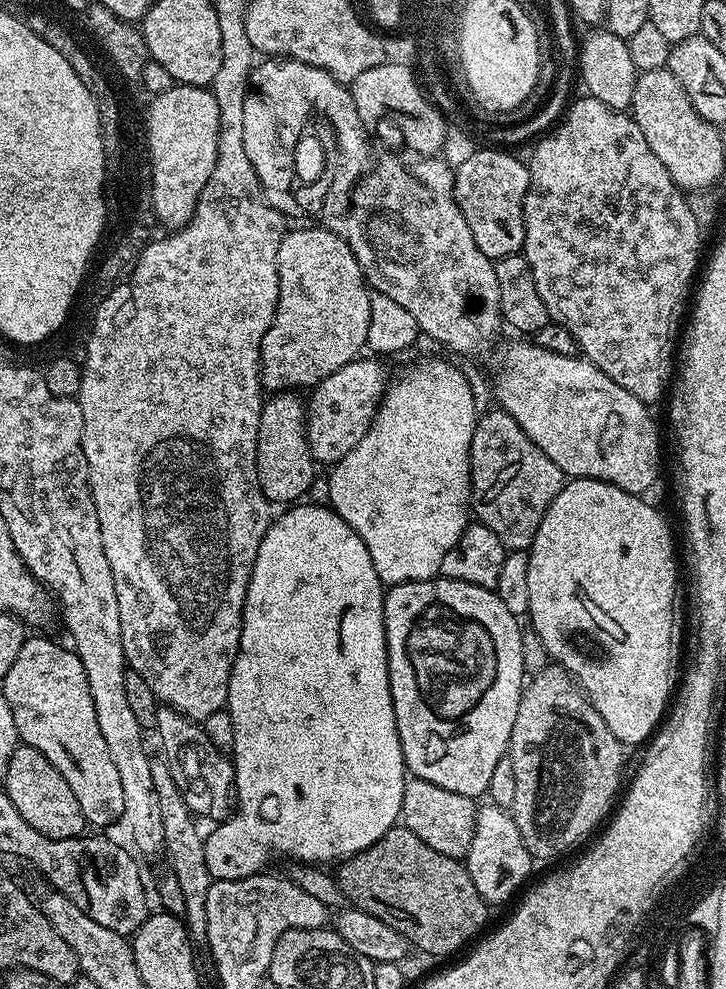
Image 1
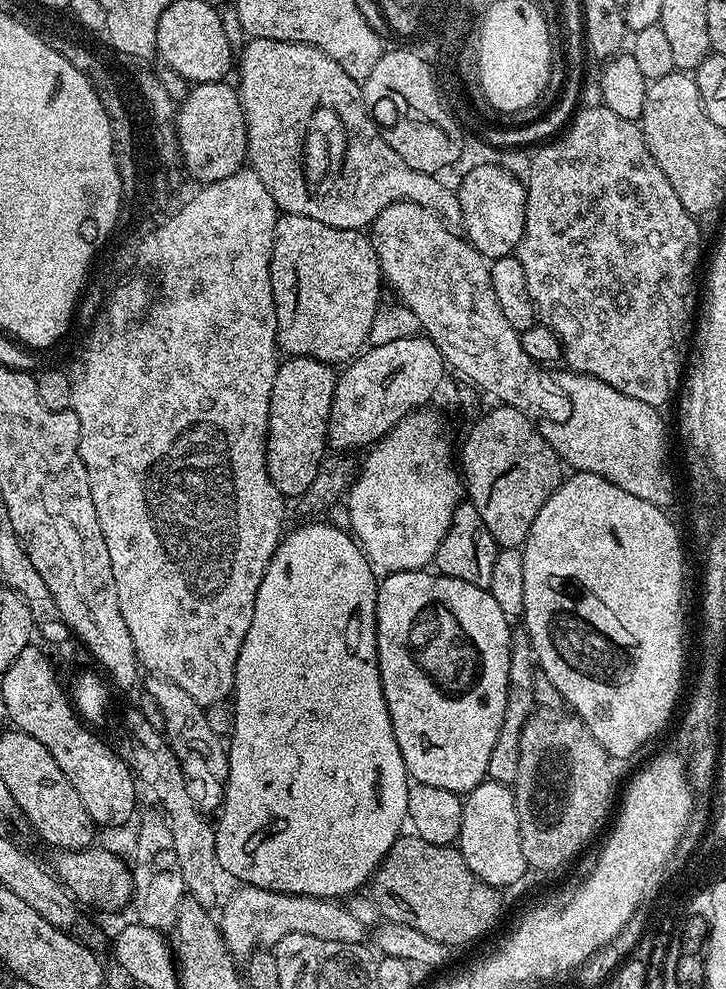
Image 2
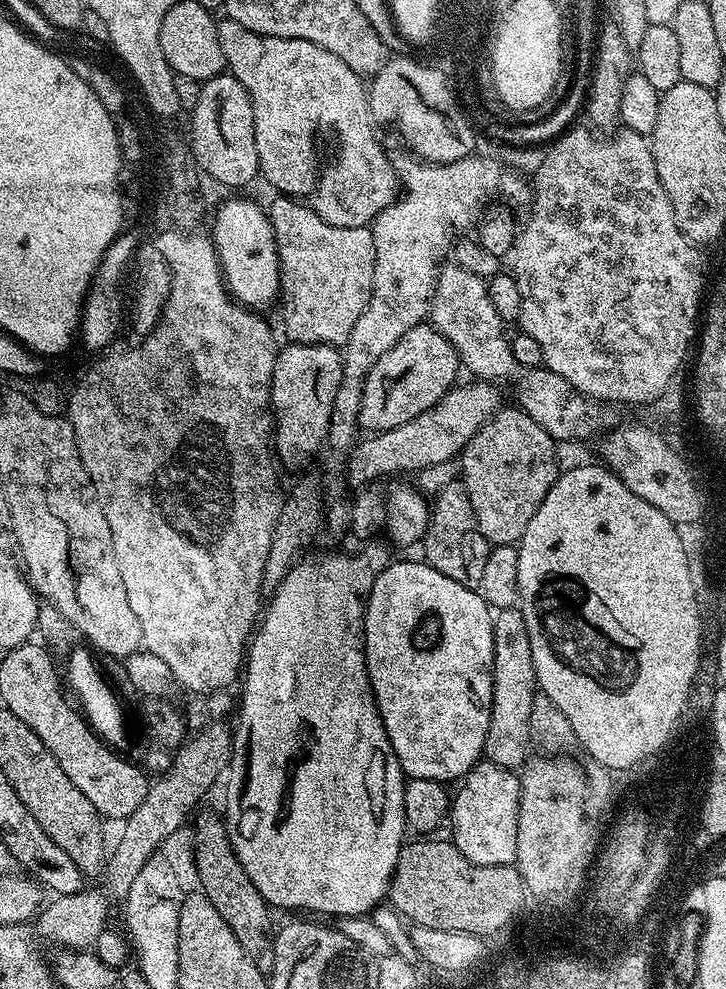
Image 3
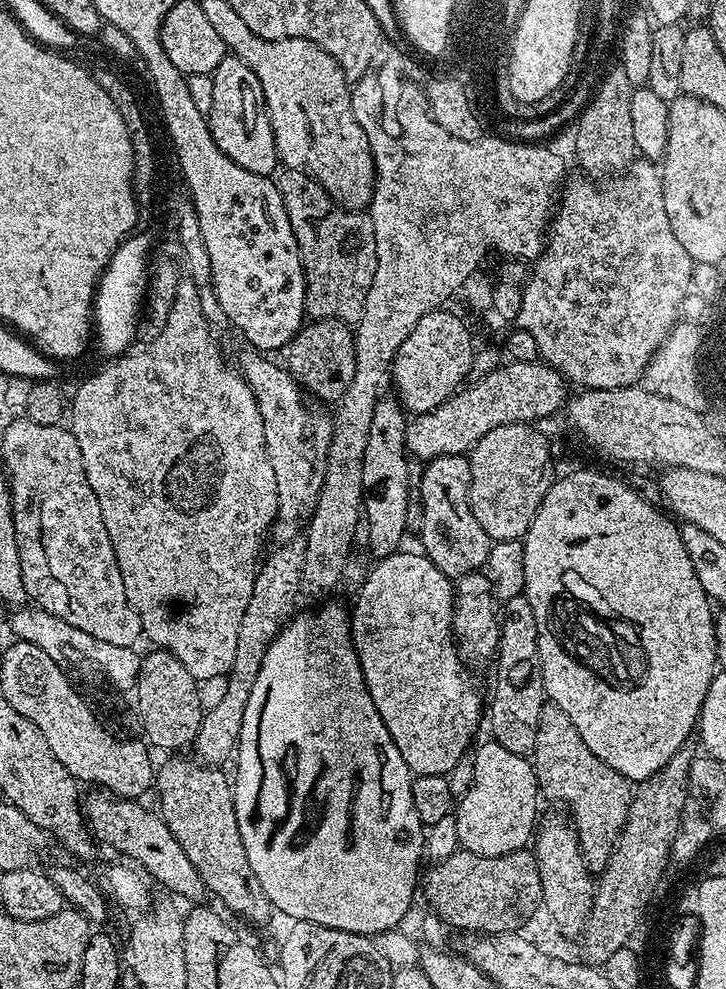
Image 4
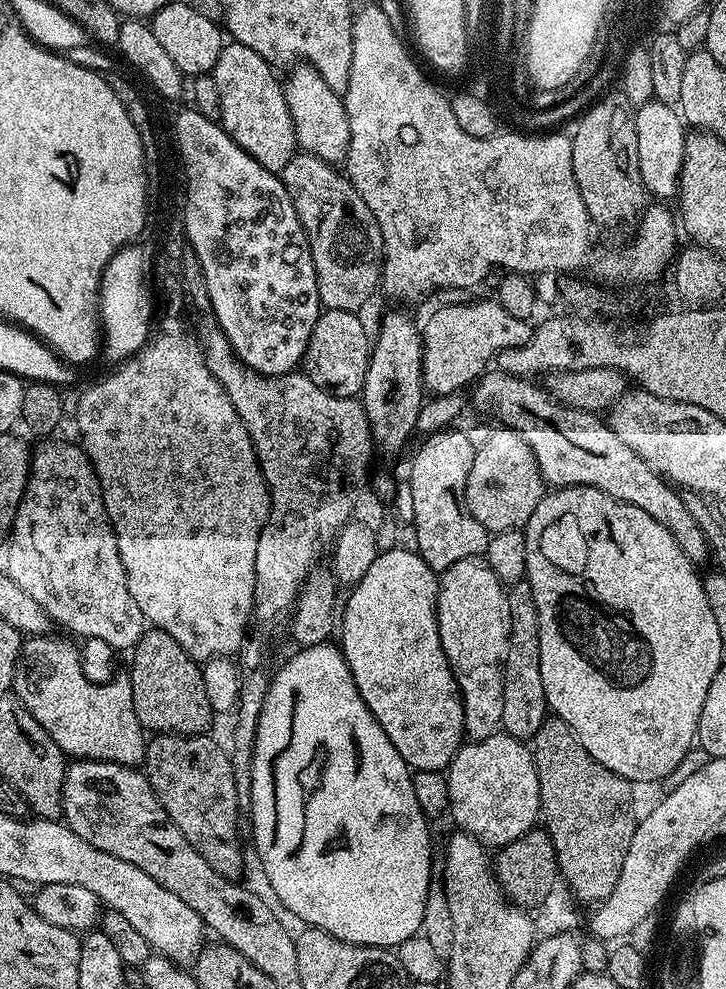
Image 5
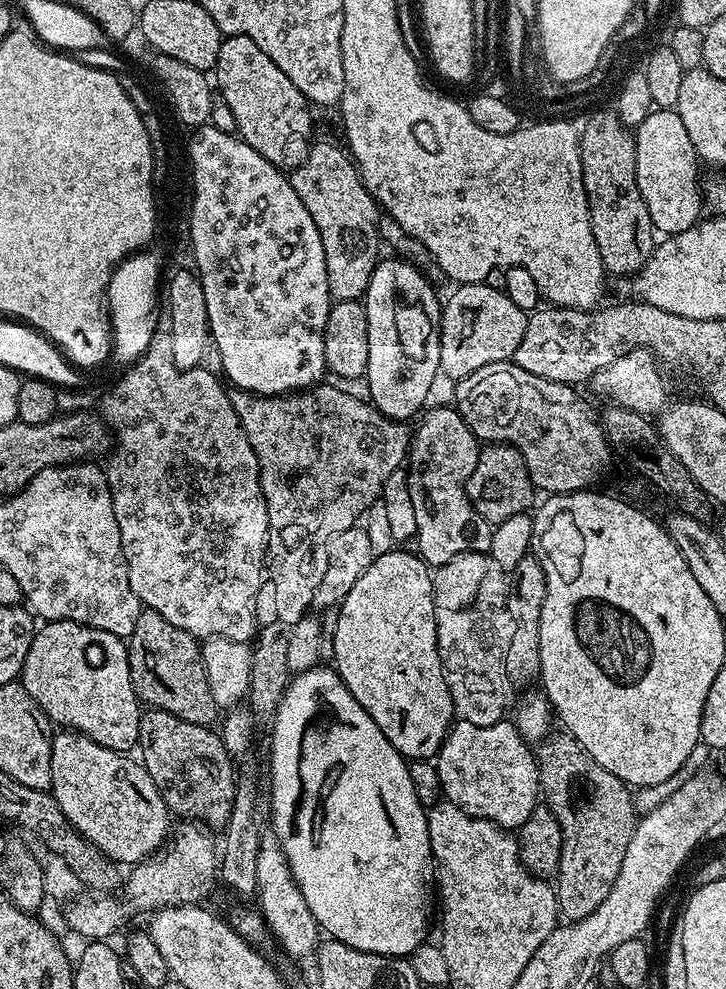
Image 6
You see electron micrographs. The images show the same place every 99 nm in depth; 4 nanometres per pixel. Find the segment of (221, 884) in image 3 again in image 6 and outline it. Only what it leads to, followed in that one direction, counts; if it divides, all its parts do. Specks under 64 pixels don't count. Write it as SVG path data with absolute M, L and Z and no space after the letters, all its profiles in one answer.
M148 708L140 713L138 756L150 778L154 778L154 786L158 786L158 794L162 794L169 813L180 815L188 822L199 822L212 830L223 830L230 818L238 772L236 768L232 769L234 760L224 748L224 739L219 731L212 730L207 724L182 722L182 718L166 714L166 710Z

